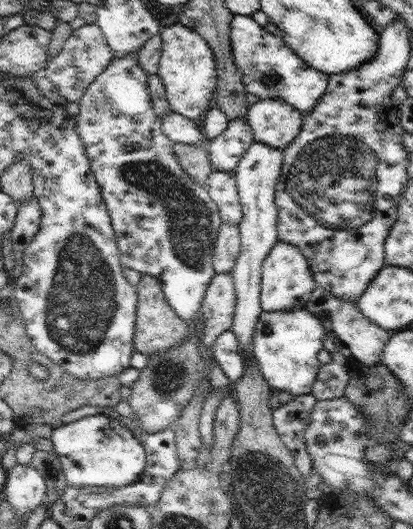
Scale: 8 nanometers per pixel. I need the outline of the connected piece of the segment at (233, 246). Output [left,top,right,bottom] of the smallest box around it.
[212,222,240,273]

